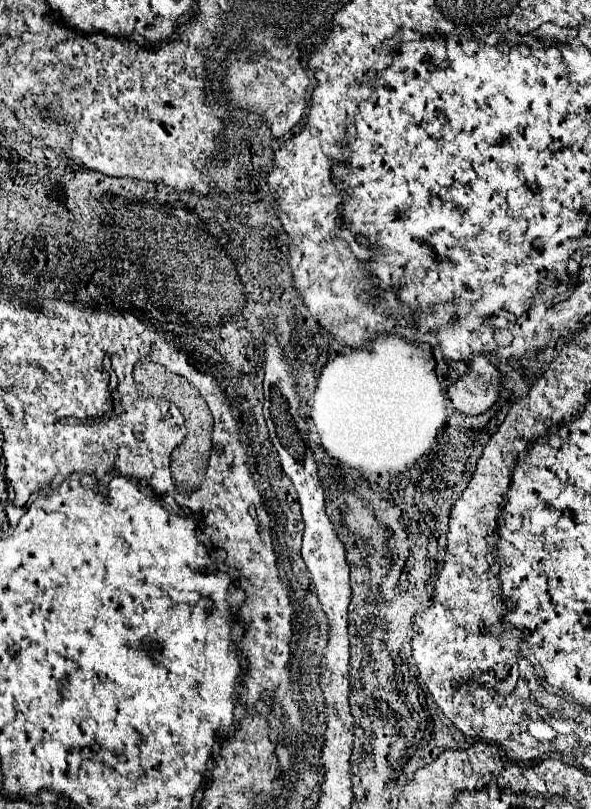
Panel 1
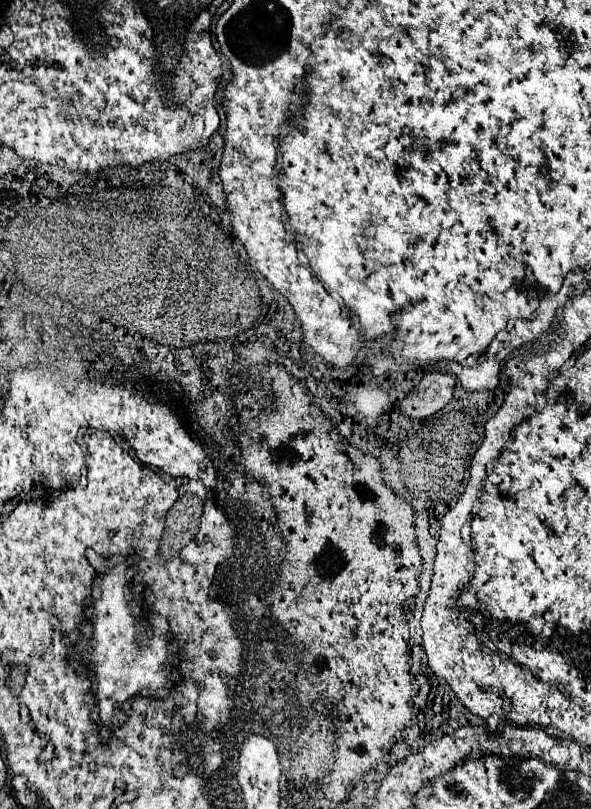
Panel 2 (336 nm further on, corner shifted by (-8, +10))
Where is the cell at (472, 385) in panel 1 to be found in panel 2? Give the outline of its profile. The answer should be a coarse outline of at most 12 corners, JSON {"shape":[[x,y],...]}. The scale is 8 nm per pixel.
{"shape":[[433,371],[399,403],[425,419],[453,397],[453,377]]}

